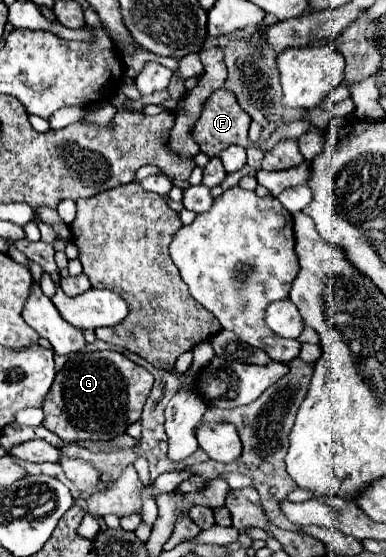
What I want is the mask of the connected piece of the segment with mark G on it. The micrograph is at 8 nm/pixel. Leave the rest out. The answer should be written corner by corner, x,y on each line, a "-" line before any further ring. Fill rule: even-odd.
102,350
74,354
56,374
54,384
42,402
42,424
68,442
108,440
120,436
130,424
140,420
152,384
152,374
120,352

